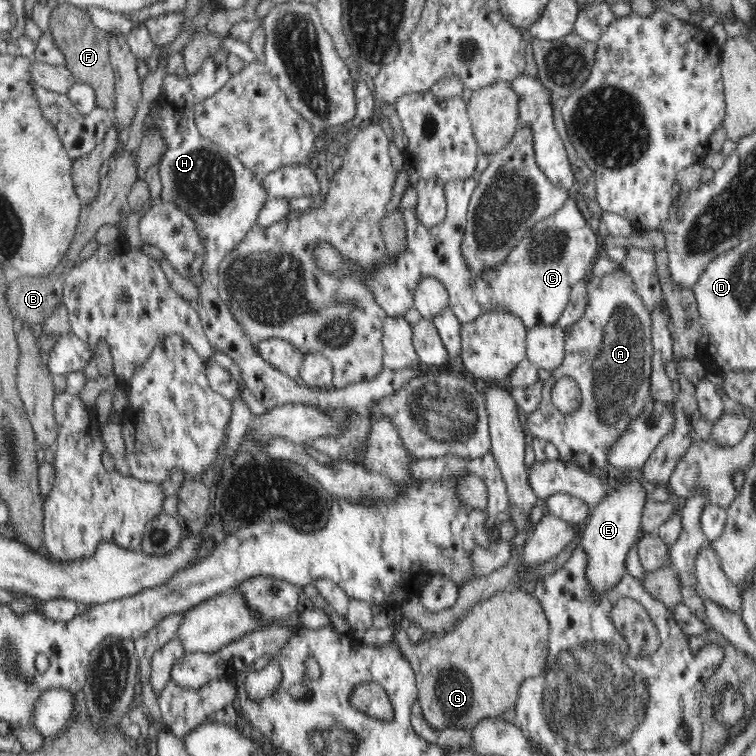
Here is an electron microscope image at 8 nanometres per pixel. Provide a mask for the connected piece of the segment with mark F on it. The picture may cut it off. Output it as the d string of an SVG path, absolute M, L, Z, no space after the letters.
M65 1L54 6L49 28L54 43L64 54L65 66L72 72L75 83L88 84L96 93L96 106L112 113L115 108L116 82L106 33L91 22L86 10L75 8Z

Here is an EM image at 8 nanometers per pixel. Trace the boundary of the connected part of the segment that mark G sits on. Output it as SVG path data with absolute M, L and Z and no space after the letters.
M530 589L498 592L472 606L457 626L444 636L434 637L427 634L416 644L411 644L405 630L401 630L401 620L401 617L394 618L396 632L392 642L413 668L418 687L417 701L426 724L434 730L444 730L448 726L472 729L478 726L482 719L497 718L504 711L515 708L518 690L526 678L544 673L550 622Z

